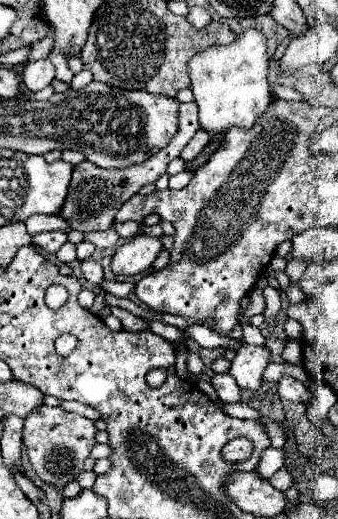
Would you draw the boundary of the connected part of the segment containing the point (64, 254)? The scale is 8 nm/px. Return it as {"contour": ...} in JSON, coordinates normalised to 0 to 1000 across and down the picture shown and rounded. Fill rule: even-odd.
{"contour":[[[192,468],[175,484],[169,484],[169,499],[180,503],[180,507],[216,507],[216,503],[228,503],[228,495],[222,495],[222,472],[216,468]]]}

